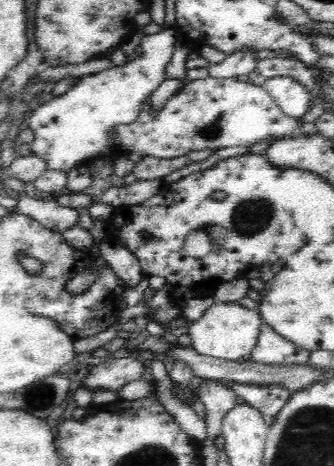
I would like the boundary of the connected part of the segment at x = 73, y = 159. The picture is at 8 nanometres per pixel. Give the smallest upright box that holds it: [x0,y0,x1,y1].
[29,27,179,170]

